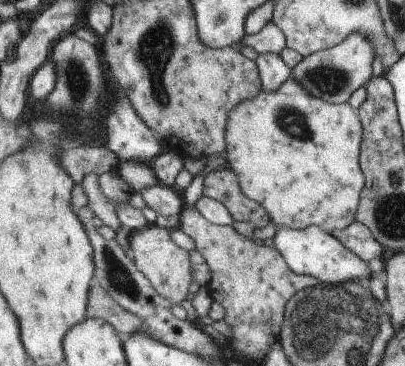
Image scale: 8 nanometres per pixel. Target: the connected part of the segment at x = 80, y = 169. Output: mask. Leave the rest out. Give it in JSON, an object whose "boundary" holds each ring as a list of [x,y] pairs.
{"boundary":[[[76,145],[59,154],[61,165],[73,177],[77,184],[83,183],[90,168],[96,170],[96,161],[100,161],[100,173],[118,168],[119,157],[107,145]]]}

